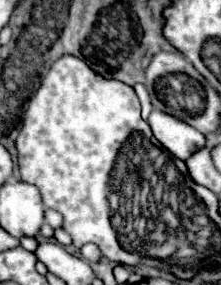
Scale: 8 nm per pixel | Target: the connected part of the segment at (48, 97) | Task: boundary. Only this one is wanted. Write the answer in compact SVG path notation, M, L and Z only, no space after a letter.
M64 55L60 57L50 73L44 77L42 85L38 87L36 95L28 103L28 109L24 113L22 131L16 139L18 149L18 167L20 177L26 183L32 183L40 189L42 201L46 207L56 209L64 217L64 229L72 235L72 243L76 249L80 249L84 243L96 243L106 259L112 263L124 263L124 265L138 265L148 263L152 267L160 267L160 261L144 261L142 255L130 253L120 247L116 231L110 223L110 207L108 207L108 191L110 191L110 171L114 167L114 159L120 151L120 147L128 141L130 135L142 133L152 141L152 131L146 121L140 117L140 101L132 87L126 83L120 83L116 79L102 79L96 75L84 61Z

